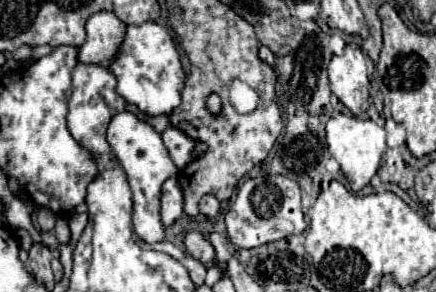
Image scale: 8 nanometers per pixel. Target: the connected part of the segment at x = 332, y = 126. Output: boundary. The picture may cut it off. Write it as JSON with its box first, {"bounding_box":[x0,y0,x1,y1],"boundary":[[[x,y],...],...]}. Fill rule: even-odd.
{"bounding_box":[326,114,386,192],"boundary":[[[334,114],[326,124],[326,134],[328,134],[330,154],[338,160],[350,188],[354,192],[360,192],[372,180],[372,176],[376,174],[376,170],[380,166],[382,154],[386,150],[386,132],[384,132],[384,128],[374,124],[370,118],[362,120],[362,118],[356,118],[356,116]]]}

